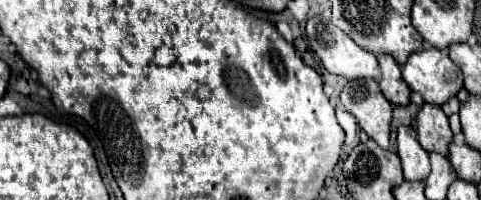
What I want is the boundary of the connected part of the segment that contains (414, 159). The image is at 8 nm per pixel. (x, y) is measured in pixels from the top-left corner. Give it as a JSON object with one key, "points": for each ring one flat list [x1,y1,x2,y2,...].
{"points":[[412,127,398,129,398,155,402,159,404,179,406,181,424,181,430,171,428,151,424,151,416,139]]}

